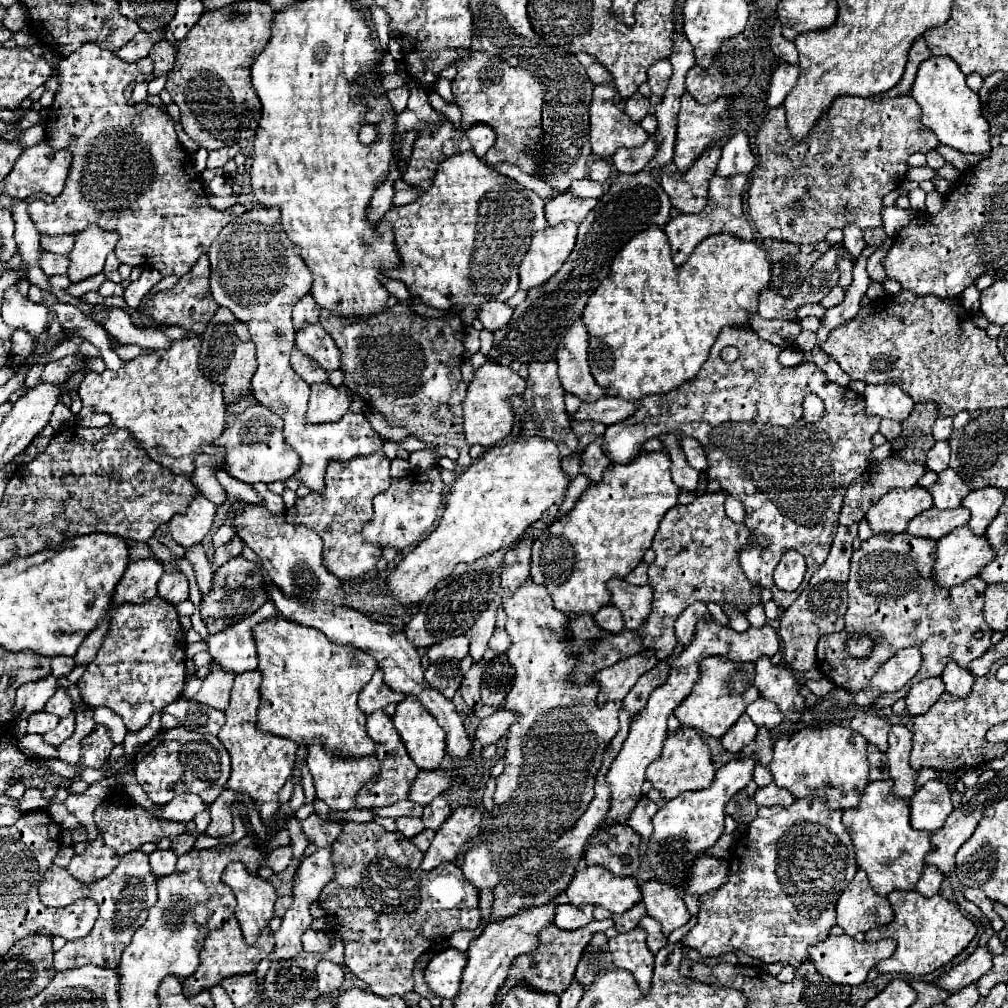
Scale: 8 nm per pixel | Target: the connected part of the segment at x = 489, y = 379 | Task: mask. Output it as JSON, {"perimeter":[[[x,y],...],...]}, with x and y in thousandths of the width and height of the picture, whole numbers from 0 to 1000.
{"perimeter":[[[483,359],[477,363],[463,387],[463,395],[459,399],[459,415],[461,415],[461,435],[465,440],[477,440],[479,444],[493,442],[499,435],[505,433],[509,425],[509,405],[507,395],[519,391],[521,377],[511,371],[505,363],[495,363],[491,359]]]}

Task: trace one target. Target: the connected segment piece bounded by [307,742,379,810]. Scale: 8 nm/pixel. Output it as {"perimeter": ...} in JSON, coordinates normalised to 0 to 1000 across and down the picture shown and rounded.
{"perimeter":[[[311,736],[307,742],[305,760],[311,768],[314,792],[320,794],[330,804],[346,804],[352,802],[352,790],[354,786],[372,770],[376,768],[376,754],[372,748],[368,752],[326,752],[326,748],[320,744],[320,736]]]}

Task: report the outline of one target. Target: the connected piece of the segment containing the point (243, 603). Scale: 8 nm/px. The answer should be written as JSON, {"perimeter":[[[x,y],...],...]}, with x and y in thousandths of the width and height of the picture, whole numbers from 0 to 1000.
{"perimeter":[[[241,552],[231,554],[225,560],[221,560],[219,563],[215,563],[211,567],[209,587],[199,591],[199,613],[205,619],[207,627],[213,629],[217,625],[223,625],[231,617],[239,617],[241,613],[249,611],[253,605],[257,605],[261,601],[261,597],[265,597],[261,577],[263,577],[263,573],[259,569],[259,563],[255,560],[243,556]]]}

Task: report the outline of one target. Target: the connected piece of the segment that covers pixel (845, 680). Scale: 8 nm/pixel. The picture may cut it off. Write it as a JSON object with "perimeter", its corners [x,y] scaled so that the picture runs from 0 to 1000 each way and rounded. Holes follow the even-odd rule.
{"perimeter":[[[896,528],[896,530],[864,532],[860,538],[854,540],[852,546],[846,548],[844,569],[842,569],[842,577],[840,577],[842,599],[840,599],[840,609],[838,609],[838,625],[832,629],[814,631],[813,639],[811,639],[811,661],[813,661],[814,669],[820,675],[824,675],[830,683],[836,683],[846,688],[854,687],[862,679],[866,669],[890,645],[900,643],[900,641],[912,643],[912,647],[916,651],[916,659],[908,671],[908,677],[932,671],[941,655],[949,657],[953,663],[959,663],[963,655],[975,651],[983,643],[985,625],[979,621],[979,617],[975,613],[975,587],[979,583],[979,577],[975,577],[971,571],[965,571],[959,577],[955,577],[943,585],[936,585],[934,581],[928,581],[928,575],[924,575],[924,569],[928,569],[926,567],[928,542],[930,542],[930,538],[924,538],[922,534],[906,534],[904,530]],[[850,625],[864,627],[870,637],[866,649],[856,655],[844,653],[838,647],[840,629],[846,629]]]}

